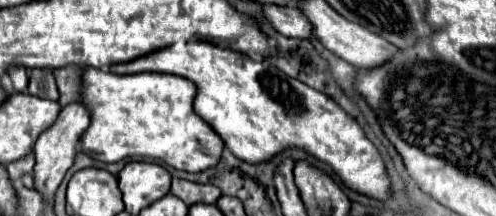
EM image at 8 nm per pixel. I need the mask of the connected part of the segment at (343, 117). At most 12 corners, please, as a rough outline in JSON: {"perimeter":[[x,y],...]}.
{"perimeter":[[187,41],[111,65],[193,81],[195,113],[241,161],[295,145],[349,189],[385,163],[331,97],[267,61]]}

